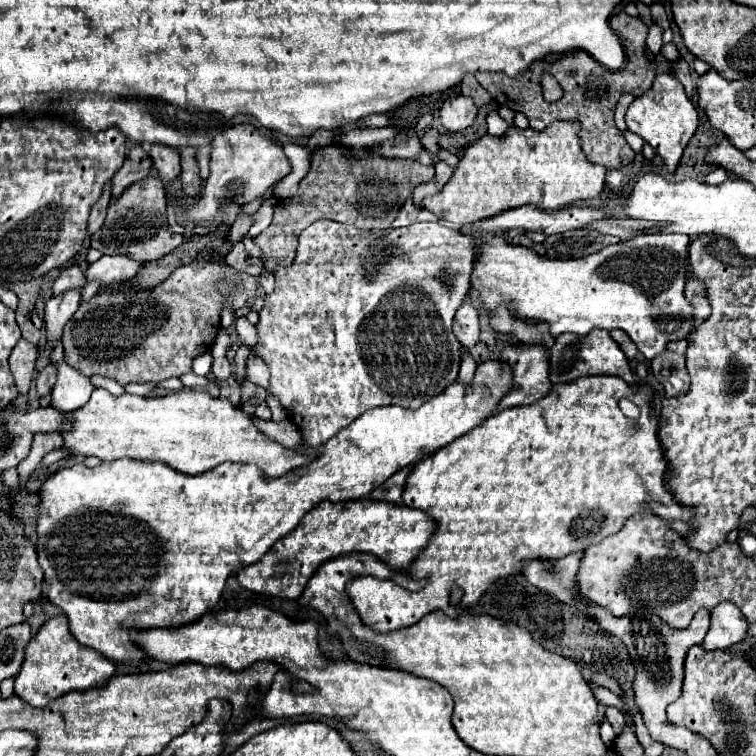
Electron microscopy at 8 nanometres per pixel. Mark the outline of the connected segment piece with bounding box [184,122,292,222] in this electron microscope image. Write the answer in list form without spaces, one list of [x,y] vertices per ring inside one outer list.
[[[242,122],[214,138],[212,146],[212,160],[210,160],[210,178],[202,188],[202,196],[194,200],[194,206],[186,206],[184,216],[192,222],[206,222],[212,220],[220,210],[226,206],[242,206],[252,202],[260,194],[264,194],[270,186],[280,182],[284,176],[290,174],[290,162],[282,148],[262,136],[254,124]]]

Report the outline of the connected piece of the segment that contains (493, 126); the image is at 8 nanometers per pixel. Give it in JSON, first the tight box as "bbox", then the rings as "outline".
{"bbox":[488,112,508,136],"outline":[[[490,112],[488,114],[488,132],[494,134],[494,136],[500,136],[506,130],[508,130],[508,124],[500,118],[500,114],[498,112]]]}

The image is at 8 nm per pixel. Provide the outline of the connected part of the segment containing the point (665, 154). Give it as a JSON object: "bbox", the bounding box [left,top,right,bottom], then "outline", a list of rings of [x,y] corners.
{"bbox":[626,74,698,172],"outline":[[[662,74],[656,76],[652,88],[646,94],[642,94],[630,104],[626,112],[626,124],[630,132],[644,138],[662,156],[668,172],[674,172],[686,144],[690,142],[690,138],[698,128],[698,112],[686,98],[686,92],[678,82],[678,78],[672,74]]]}

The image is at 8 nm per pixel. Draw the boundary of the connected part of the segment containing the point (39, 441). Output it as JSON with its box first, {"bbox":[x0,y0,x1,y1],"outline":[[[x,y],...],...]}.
{"bbox":[18,432,62,486],"outline":[[[40,432],[34,436],[30,454],[26,456],[26,460],[22,460],[22,464],[18,466],[18,476],[20,476],[20,486],[24,486],[24,482],[30,478],[30,474],[34,472],[34,468],[40,464],[40,460],[52,452],[62,448],[62,434],[58,432]]]}

